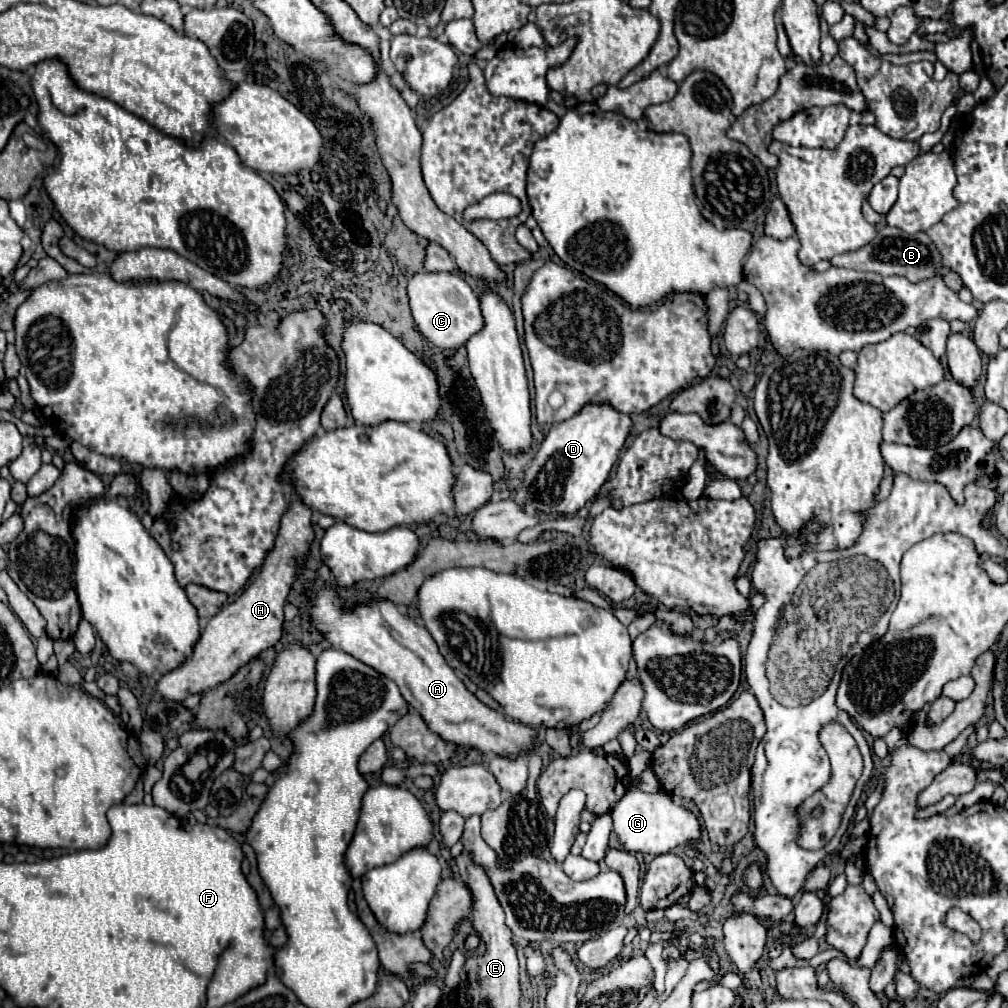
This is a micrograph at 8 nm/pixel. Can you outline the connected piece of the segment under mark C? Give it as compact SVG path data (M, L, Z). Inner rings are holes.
M420 272L408 280L408 298L418 330L434 346L442 350L456 350L464 346L474 334L484 328L480 300L470 284L452 272Z

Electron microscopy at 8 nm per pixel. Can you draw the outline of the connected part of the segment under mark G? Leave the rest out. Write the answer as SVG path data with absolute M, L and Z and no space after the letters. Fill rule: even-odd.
M628 790L614 806L612 818L614 818L614 832L618 834L622 848L630 852L644 852L658 856L674 850L678 844L684 846L688 842L700 840L700 820L690 810L676 804L664 792L646 794L642 790Z

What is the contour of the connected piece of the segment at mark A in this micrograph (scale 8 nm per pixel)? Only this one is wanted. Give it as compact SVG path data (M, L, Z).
M324 588L318 594L308 592L308 596L312 598L310 614L316 628L336 648L394 680L404 700L420 712L426 726L442 740L506 758L516 758L520 752L538 748L538 732L522 722L508 720L502 712L482 704L448 666L430 632L418 626L392 602L364 600L354 608L346 608L342 600L336 604L338 594L332 588Z

